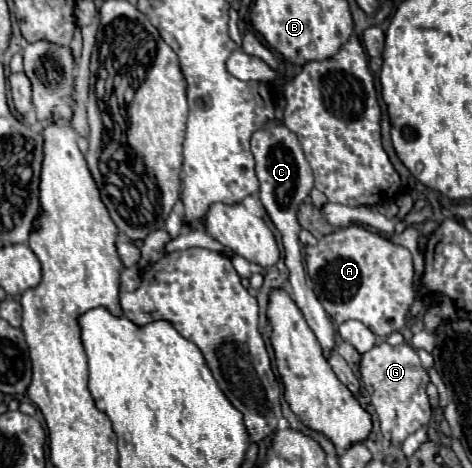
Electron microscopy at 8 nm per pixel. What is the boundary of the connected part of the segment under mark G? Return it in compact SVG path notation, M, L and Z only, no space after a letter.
M380 343L368 353L362 355L360 361L362 385L370 395L370 401L378 413L382 435L396 447L402 447L404 439L426 425L432 417L432 407L428 403L426 385L430 383L428 373L422 369L418 353L408 343L388 345Z

